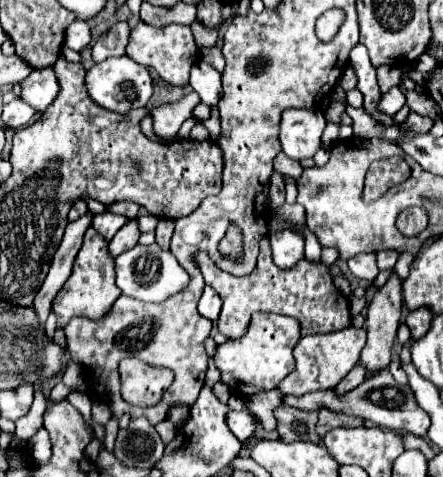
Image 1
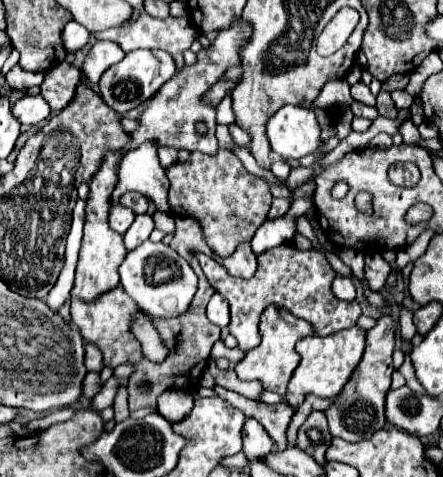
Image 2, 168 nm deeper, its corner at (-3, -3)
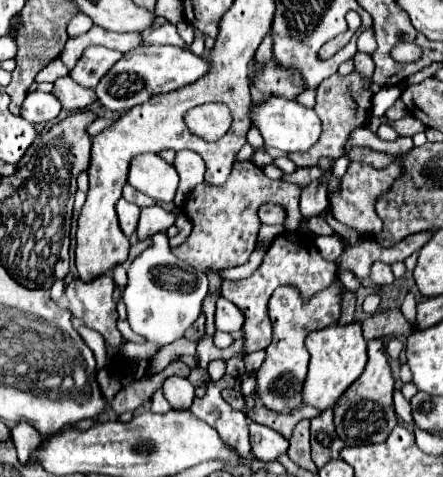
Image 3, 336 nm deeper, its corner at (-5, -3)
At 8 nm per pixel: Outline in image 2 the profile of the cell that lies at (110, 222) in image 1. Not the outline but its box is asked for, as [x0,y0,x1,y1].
[109,205,135,235]

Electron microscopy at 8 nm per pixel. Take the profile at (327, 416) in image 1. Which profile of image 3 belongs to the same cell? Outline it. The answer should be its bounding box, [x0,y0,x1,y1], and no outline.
[333,339,397,445]

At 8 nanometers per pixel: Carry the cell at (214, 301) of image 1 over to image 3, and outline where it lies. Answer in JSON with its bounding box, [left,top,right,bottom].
[215,297,243,333]

